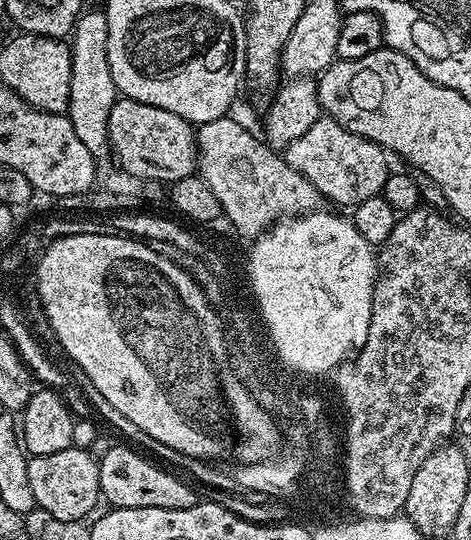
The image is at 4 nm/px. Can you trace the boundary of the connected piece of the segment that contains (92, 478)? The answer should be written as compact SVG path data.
M69 446L61 449L61 453L36 455L28 458L27 472L38 510L53 513L61 521L86 520L86 515L101 503L99 464L88 450Z

